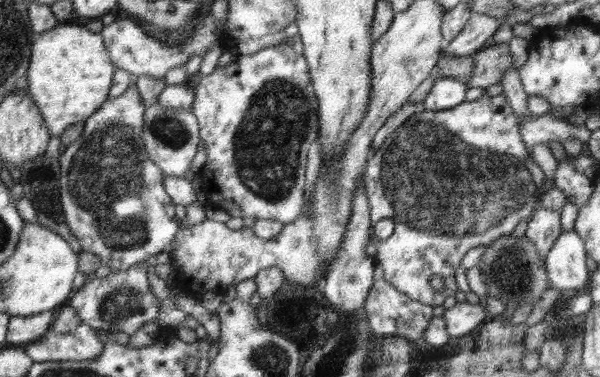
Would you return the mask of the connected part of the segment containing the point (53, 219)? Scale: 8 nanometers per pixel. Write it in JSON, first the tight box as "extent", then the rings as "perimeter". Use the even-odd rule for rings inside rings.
{"extent":[20,136,83,252],"perimeter":[[[54,136],[49,144],[48,150],[46,150],[44,155],[37,156],[36,160],[30,159],[26,161],[22,166],[20,166],[20,184],[23,188],[24,197],[27,198],[36,210],[36,217],[38,218],[38,223],[44,228],[53,230],[60,236],[64,237],[66,241],[73,247],[74,252],[81,252],[83,248],[81,247],[80,241],[76,238],[72,232],[70,232],[70,227],[66,224],[63,210],[61,207],[61,196],[59,190],[58,178],[60,176],[59,172],[59,158],[58,148],[60,148],[61,139],[58,136]]]}

